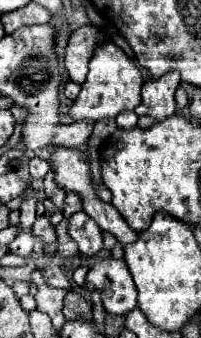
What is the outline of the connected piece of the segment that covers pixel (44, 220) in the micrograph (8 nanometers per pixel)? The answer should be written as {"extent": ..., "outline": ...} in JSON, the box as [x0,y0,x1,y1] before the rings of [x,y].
{"extent":[32,215,56,243],"outline":[[[42,215],[42,217],[38,217],[34,221],[32,233],[36,237],[40,237],[44,243],[54,243],[56,241],[56,231],[54,231],[54,227],[52,227],[52,223],[50,223],[50,219],[46,215]]]}

